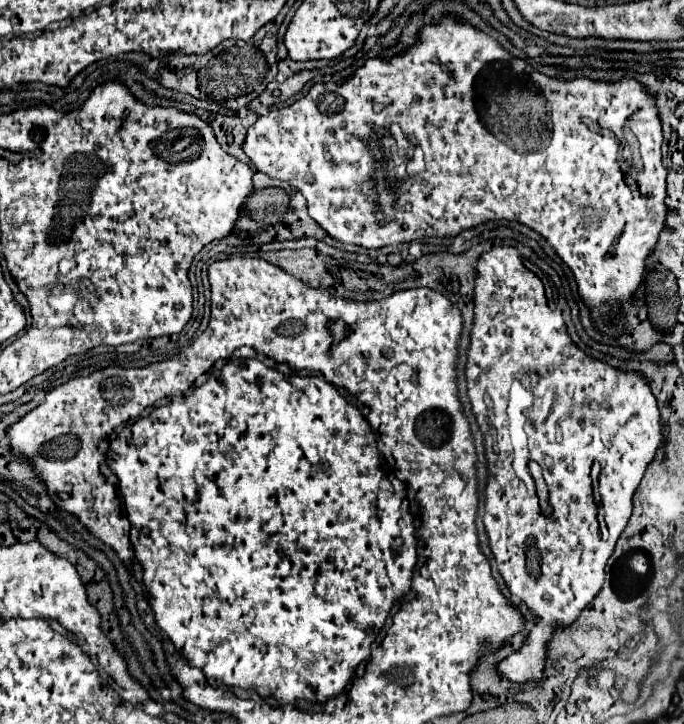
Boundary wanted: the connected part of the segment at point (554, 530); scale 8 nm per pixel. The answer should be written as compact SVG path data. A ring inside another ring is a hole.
M497 247L497 249L493 249L493 251L485 253L485 255L479 259L477 273L479 273L479 275L477 275L477 287L475 287L475 325L473 325L473 331L471 331L471 347L469 347L469 353L467 353L467 355L469 355L469 361L467 361L465 373L467 373L469 399L471 399L471 405L473 405L473 413L475 413L477 421L479 421L479 427L481 427L483 433L485 433L485 419L487 419L487 421L489 421L489 431L491 431L491 433L487 433L489 437L485 437L485 449L487 449L487 459L489 459L489 477L491 477L491 481L487 483L487 489L485 489L485 517L483 517L483 523L485 523L485 531L487 531L487 537L489 537L489 547L491 547L495 559L497 559L497 569L499 569L499 573L503 575L507 587L511 589L513 595L517 595L521 601L525 601L527 607L529 607L535 615L541 617L541 623L531 631L531 635L527 637L525 645L523 645L523 649L521 649L519 653L513 653L511 657L507 657L507 659L505 659L503 663L499 663L499 667L497 667L499 675L509 677L511 681L523 683L523 681L529 681L529 679L541 679L541 675L543 675L543 661L545 661L545 643L549 641L549 637L551 637L551 633L553 633L553 629L555 629L555 623L557 623L557 625L563 625L563 627L569 625L569 623L573 623L573 621L577 619L577 615L581 613L581 609L585 609L587 603L589 603L589 601L597 595L597 591L601 589L601 585L603 585L605 581L605 563L607 563L607 559L611 557L613 547L615 547L615 541L619 539L621 531L625 529L625 525L627 525L627 521L629 521L629 517L631 517L631 497L633 497L639 481L643 479L645 467L651 463L655 451L663 445L663 437L661 437L661 431L659 431L657 399L653 397L647 381L645 381L643 377L635 375L635 373L621 373L621 371L617 371L617 369L613 369L613 367L609 367L609 365L605 365L605 363L601 363L601 361L595 361L595 359L587 357L581 349L577 349L577 347L569 341L569 335L567 335L567 331L565 331L565 323L563 323L561 315L555 313L555 311L551 311L551 309L547 307L545 289L543 289L541 279L539 279L537 275L533 275L533 273L523 265L523 257L519 255L519 251L517 251L515 247ZM533 373L539 373L537 385L533 385L533 379L531 379ZM515 379L517 379L525 389L533 389L533 405L525 411L525 415L527 415L525 433L527 433L527 439L529 439L531 459L537 461L537 463L543 467L543 479L545 479L545 483L547 483L547 487L549 487L549 505L551 505L552 509L549 515L545 515L545 513L541 511L539 497L529 495L525 483L523 483L521 479L517 479L517 475L513 473L513 469L511 469L513 445L507 445L507 441L503 441L503 437L499 437L499 433L495 433L495 429L499 429L499 421L503 421L503 413L505 413L503 401L509 401L509 388ZM495 441L497 441L497 447L499 447L497 453L495 453L495 449L493 449L493 443L495 443ZM593 461L599 461L601 467L611 467L611 497L609 497L609 493L607 493L607 509L603 509L603 513L605 513L605 523L607 523L607 527L609 527L609 539L607 539L607 541L601 539L601 531L599 531L599 523L597 523L597 505L593 501L590 475Z

